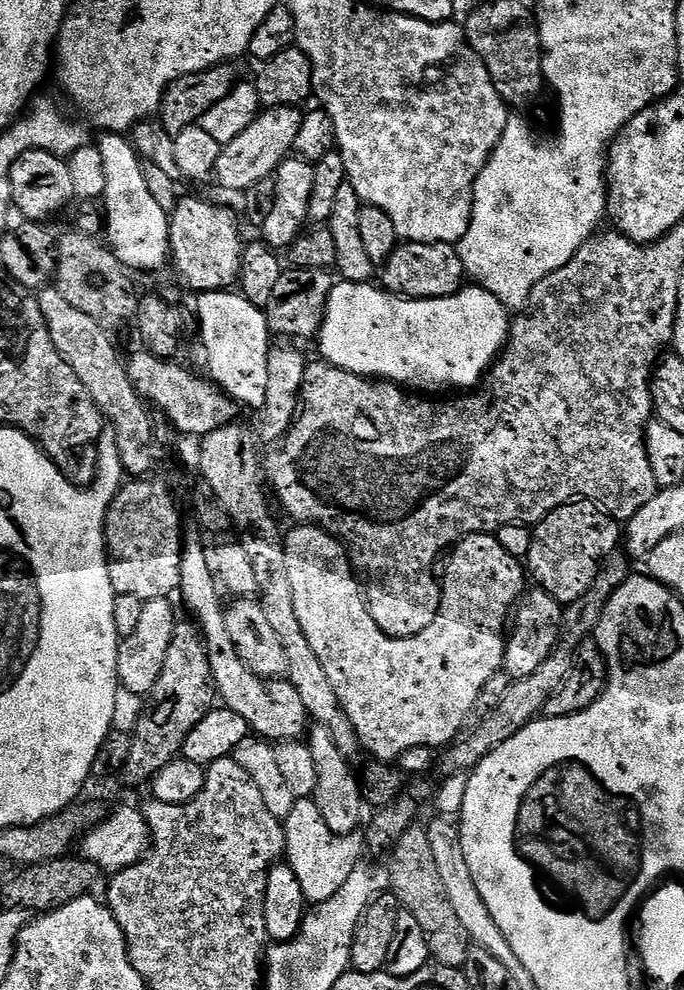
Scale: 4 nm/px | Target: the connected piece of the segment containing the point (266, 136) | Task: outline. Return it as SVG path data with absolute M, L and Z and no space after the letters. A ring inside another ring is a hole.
M299 107L264 108L238 138L221 147L215 179L220 179L221 186L232 192L247 193L263 179L275 177L284 160L293 155L294 138L298 138L303 122L304 112Z

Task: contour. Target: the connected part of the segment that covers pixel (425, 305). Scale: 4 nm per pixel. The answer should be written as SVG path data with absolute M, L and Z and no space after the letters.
M341 279L333 286L332 293L329 294L328 309L325 312L324 325L318 333L320 348L324 351L323 359L332 363L336 367L345 368L348 371L360 375L379 376L381 379L387 379L395 384L399 384L409 390L424 390L420 388L460 388L456 390L472 390L477 387L487 377L491 367L496 363L501 352L504 351L510 339L510 323L508 324L508 312L505 301L499 296L489 292L483 286L465 286L452 296L430 297L428 299L409 299L403 294L397 294L395 291L385 290L375 283L354 284L350 280Z

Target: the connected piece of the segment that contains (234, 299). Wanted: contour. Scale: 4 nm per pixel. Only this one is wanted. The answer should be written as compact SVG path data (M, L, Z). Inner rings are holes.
M236 290L202 292L197 295L196 300L202 324L202 338L212 370L211 379L226 390L232 400L262 410L269 392L272 353L269 315Z

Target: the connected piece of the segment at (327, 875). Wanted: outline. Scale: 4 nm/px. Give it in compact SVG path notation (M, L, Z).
M297 799L292 812L286 817L286 858L296 867L298 878L302 883L307 899L313 902L321 902L342 890L351 872L358 868L356 859L360 856L360 848L352 841L353 837L333 831L328 825L328 817L325 809L315 800Z

